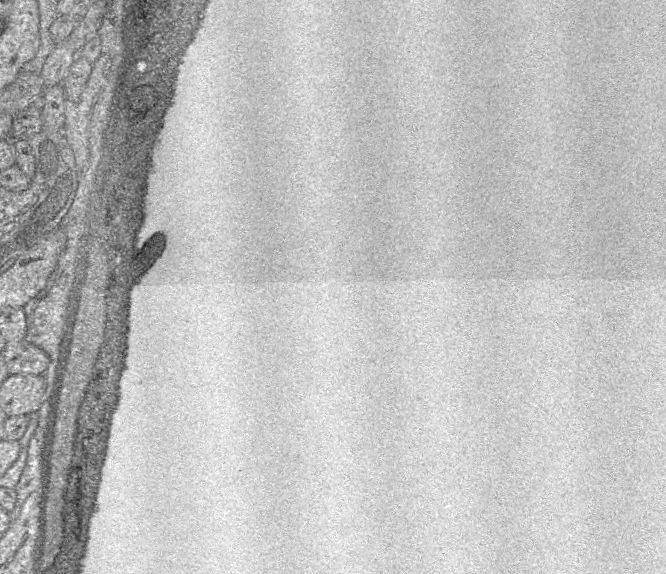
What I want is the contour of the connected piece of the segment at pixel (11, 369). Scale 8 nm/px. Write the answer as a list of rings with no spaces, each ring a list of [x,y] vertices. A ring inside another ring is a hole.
[[[26,340],[7,343],[1,357],[9,375],[44,375],[49,366],[48,355]]]

